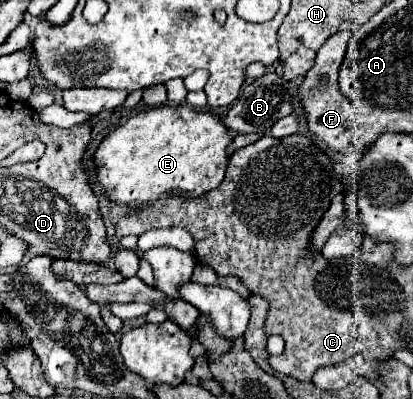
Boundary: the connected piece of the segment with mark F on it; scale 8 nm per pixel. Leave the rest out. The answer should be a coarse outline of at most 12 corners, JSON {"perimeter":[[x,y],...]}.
{"perimeter":[[350,31],[326,39],[298,87],[308,133],[330,151],[354,139],[338,87]]}

